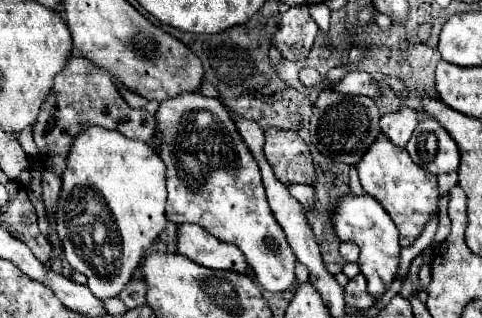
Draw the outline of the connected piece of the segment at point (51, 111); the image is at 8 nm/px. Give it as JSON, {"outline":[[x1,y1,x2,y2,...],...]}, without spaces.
{"outline":[[69,55,61,73,57,73,55,83,41,105,39,119,33,127,33,137,39,149,39,159,43,165,53,167,59,175,65,169,65,155,69,153,69,143,81,127,89,127,89,123,97,123,105,129,117,129,129,139,146,142,153,136,155,130,155,117,145,109,133,109,121,97,115,81,105,75,99,67,91,67,89,61]]}

